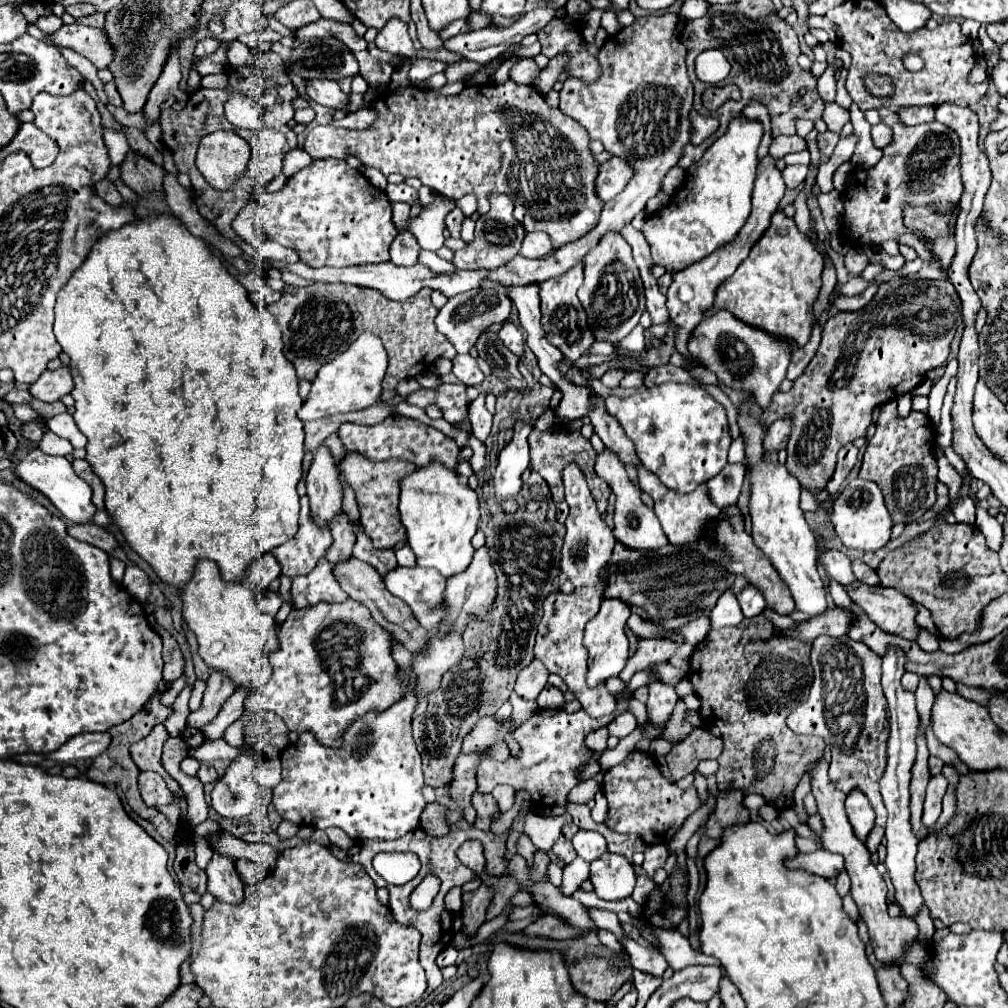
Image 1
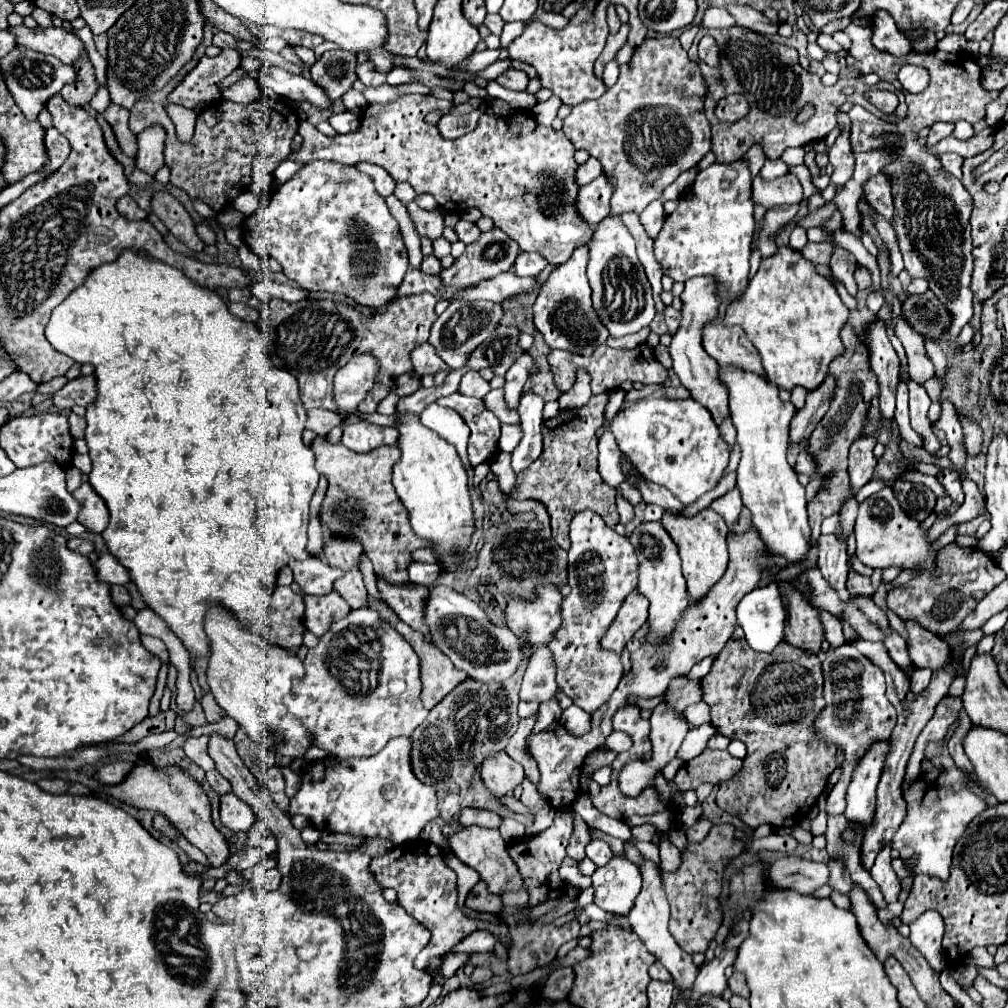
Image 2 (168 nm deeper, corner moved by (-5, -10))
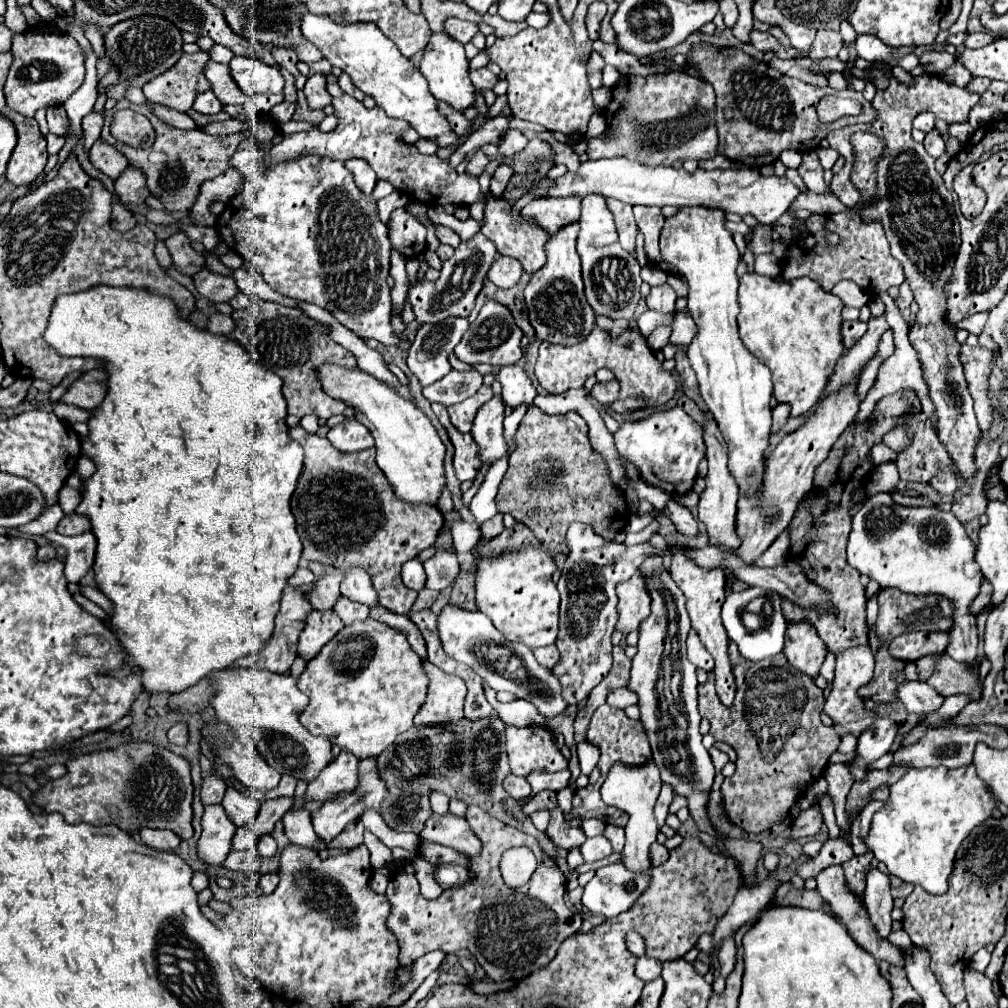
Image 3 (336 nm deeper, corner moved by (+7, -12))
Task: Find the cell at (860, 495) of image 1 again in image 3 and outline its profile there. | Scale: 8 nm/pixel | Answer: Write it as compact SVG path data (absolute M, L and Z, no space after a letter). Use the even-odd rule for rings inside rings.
M888 492L870 496L852 520L848 540L848 564L876 580L882 588L898 588L906 594L942 594L954 602L954 626L946 652L978 670L976 618L968 610L978 594L982 572L974 562L976 546L968 540L962 522L952 512L930 508L906 508L894 504Z

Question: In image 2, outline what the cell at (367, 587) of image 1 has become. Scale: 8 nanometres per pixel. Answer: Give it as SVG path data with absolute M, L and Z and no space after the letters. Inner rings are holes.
M370 600L370 606L368 608L372 608L372 610L380 610L380 614L382 614L382 618L392 626L392 628L396 628L408 642L410 642L410 646L414 648L414 652L418 654L418 658L420 658L420 666L422 666L422 682L424 682L424 690L422 690L422 704L424 704L424 708L426 710L432 710L438 702L442 702L444 700L444 696L446 694L450 694L456 686L460 686L466 678L468 678L468 674L464 674L462 670L458 670L458 668L454 668L454 664L450 662L450 658L446 656L446 654L442 654L436 646L432 646L432 644L428 644L428 642L424 642L424 636L420 634L420 632L416 632L416 630L412 630L408 624L404 624L404 622L400 622L400 618L396 616L396 612L390 608L390 606L386 606L384 602L376 602L376 600Z

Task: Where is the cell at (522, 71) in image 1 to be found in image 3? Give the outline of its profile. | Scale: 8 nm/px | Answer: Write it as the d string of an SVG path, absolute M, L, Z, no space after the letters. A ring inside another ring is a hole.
M482 68L478 72L472 72L470 78L472 78L472 82L474 82L476 88L484 88L484 86L486 88L494 88L494 84L498 82L498 78L492 72L488 72L486 68Z

